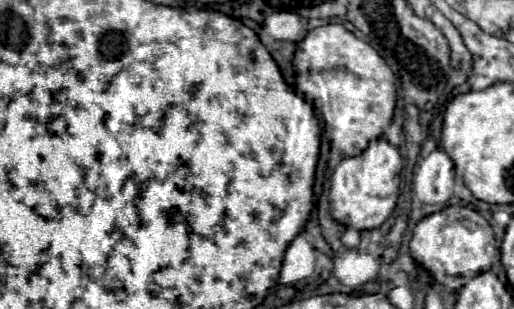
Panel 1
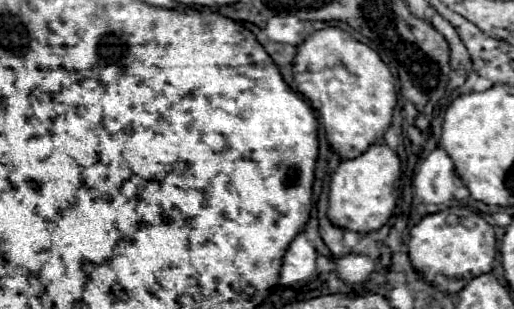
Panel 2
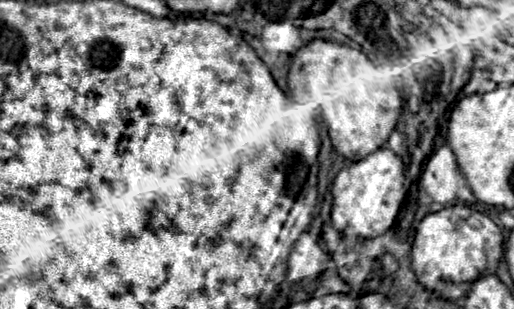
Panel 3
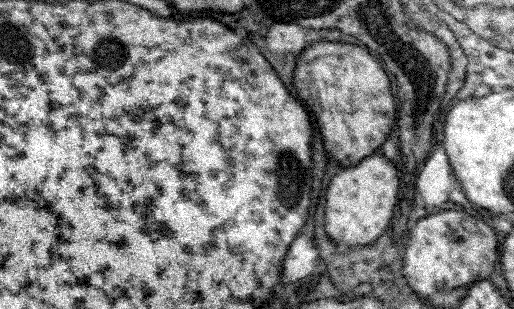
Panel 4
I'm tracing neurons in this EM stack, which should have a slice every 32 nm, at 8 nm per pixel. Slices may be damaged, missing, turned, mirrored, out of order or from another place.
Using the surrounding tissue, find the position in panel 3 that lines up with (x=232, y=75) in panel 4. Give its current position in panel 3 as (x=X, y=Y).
(x=226, y=78)

